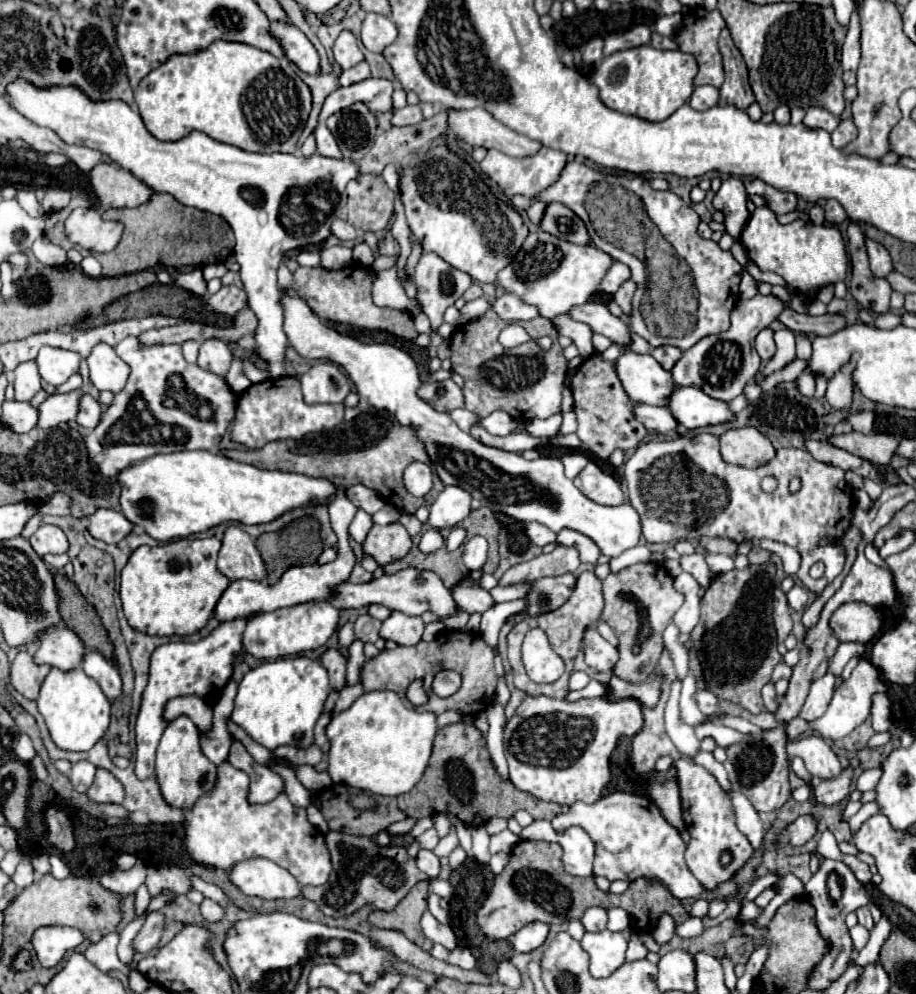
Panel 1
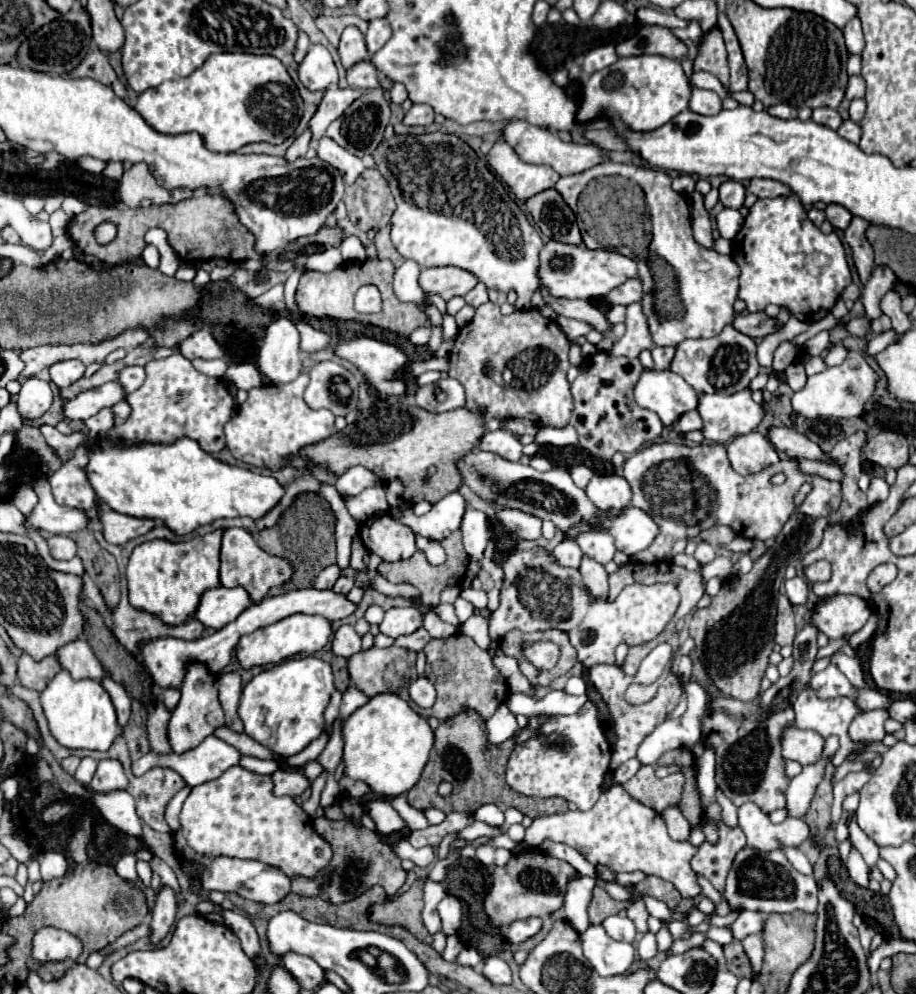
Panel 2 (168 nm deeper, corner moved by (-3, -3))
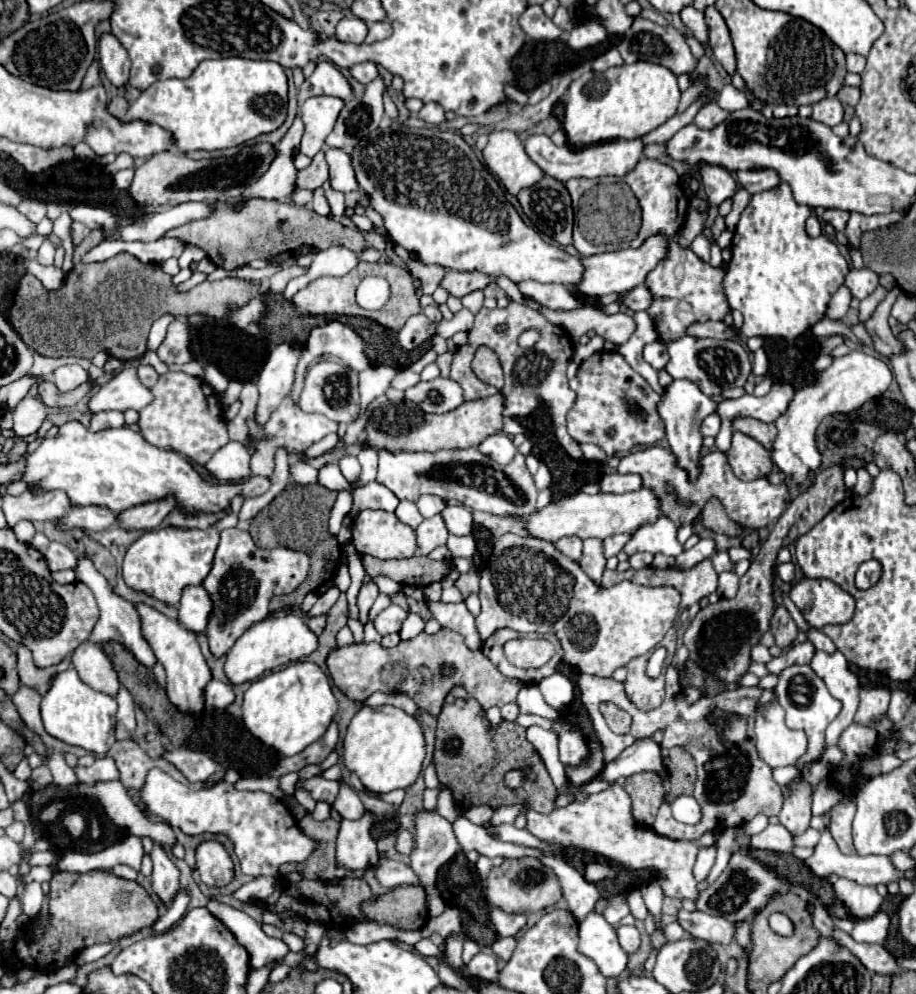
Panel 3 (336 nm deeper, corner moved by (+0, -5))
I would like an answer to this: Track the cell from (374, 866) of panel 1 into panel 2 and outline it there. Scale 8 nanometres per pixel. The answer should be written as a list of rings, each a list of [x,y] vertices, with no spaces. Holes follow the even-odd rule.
[[[326,817],[314,819],[314,829],[318,835],[322,835],[330,843],[330,847],[334,851],[332,863],[330,863],[330,871],[334,875],[330,877],[330,883],[326,883],[324,887],[322,887],[324,875],[314,881],[296,877],[296,879],[292,879],[292,893],[298,893],[302,897],[322,897],[324,901],[328,901],[332,905],[352,901],[354,897],[360,897],[366,889],[370,889],[374,885],[380,885],[386,891],[388,899],[394,899],[398,895],[400,887],[406,883],[408,873],[402,869],[400,857],[394,853],[394,849],[388,843],[380,841],[380,837],[374,831],[370,831],[366,827],[354,829],[346,821],[330,821]]]

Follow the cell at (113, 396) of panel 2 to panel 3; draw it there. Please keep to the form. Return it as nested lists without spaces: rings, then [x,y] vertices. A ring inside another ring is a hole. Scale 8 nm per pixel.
[[[139,359],[125,361],[121,373],[111,377],[101,391],[89,401],[89,407],[93,413],[99,411],[127,411],[127,409],[143,409],[147,403],[151,403],[153,395],[151,391],[141,383],[137,375]]]

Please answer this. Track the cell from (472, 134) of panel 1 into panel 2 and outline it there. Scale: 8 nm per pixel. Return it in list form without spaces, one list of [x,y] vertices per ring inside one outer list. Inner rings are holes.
[[[508,121],[502,127],[502,139],[518,153],[518,157],[522,157],[522,161],[526,163],[542,163],[542,165],[550,165],[554,167],[560,175],[572,175],[572,173],[580,173],[584,169],[590,169],[598,163],[604,161],[600,147],[596,145],[576,145],[576,143],[564,143],[556,133],[550,133],[548,129],[540,129],[534,127],[526,121]]]

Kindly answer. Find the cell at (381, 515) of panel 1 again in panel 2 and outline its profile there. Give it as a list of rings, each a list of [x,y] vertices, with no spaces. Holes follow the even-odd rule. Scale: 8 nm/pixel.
[[[454,491],[448,493],[444,499],[440,499],[436,505],[432,505],[432,509],[422,517],[416,517],[412,509],[402,509],[402,507],[390,507],[388,513],[390,517],[408,525],[414,533],[422,537],[444,539],[462,525],[466,503],[464,497],[458,491]]]

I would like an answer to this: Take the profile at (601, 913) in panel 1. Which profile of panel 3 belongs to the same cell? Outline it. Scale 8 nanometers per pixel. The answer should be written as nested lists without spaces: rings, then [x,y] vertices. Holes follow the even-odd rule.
[[[627,925],[627,927],[617,927],[617,935],[619,935],[619,943],[621,947],[627,951],[627,953],[635,953],[639,949],[639,931],[637,927],[633,925]]]

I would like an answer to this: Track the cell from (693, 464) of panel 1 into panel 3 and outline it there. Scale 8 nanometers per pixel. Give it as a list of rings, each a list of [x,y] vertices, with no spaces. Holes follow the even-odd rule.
[[[651,445],[643,451],[635,451],[635,453],[625,455],[621,459],[617,471],[619,473],[639,473],[643,477],[643,485],[657,491],[657,495],[661,499],[663,515],[669,517],[677,525],[693,523],[693,519],[701,513],[703,505],[711,497],[717,497],[723,503],[727,515],[733,521],[737,521],[743,527],[751,527],[751,529],[761,529],[761,527],[773,525],[779,519],[779,515],[787,509],[789,493],[787,493],[785,483],[771,485],[767,481],[767,477],[759,477],[753,481],[741,481],[733,475],[731,465],[721,451],[711,451],[705,457],[701,457],[701,465],[703,465],[701,475],[693,483],[687,479],[687,473],[675,465],[675,455],[669,449],[659,447],[659,445]]]

